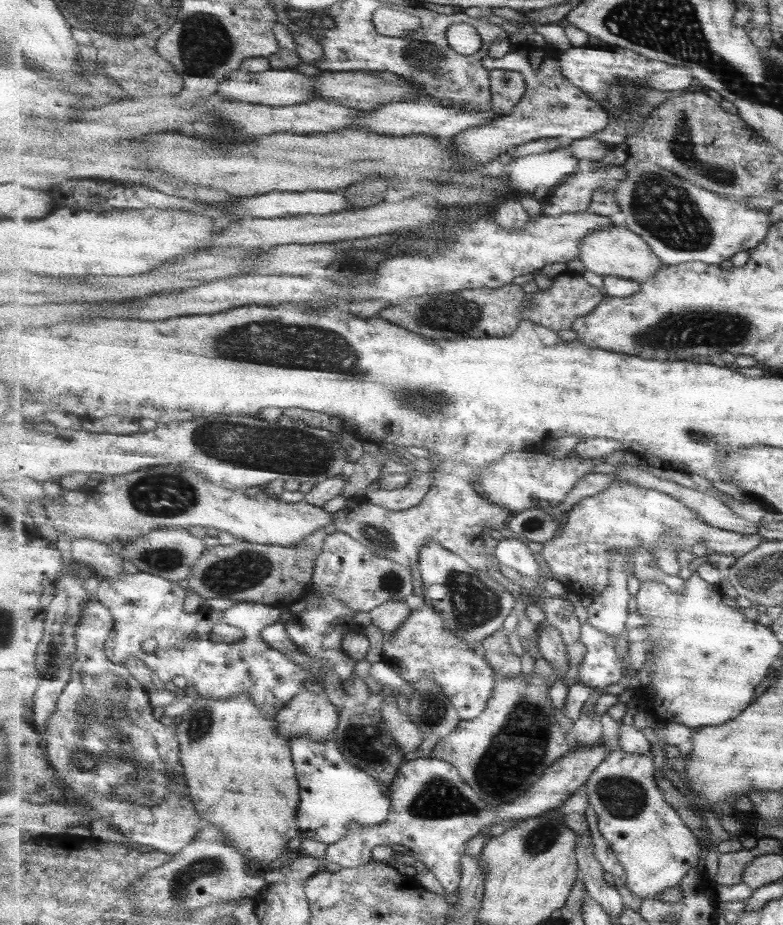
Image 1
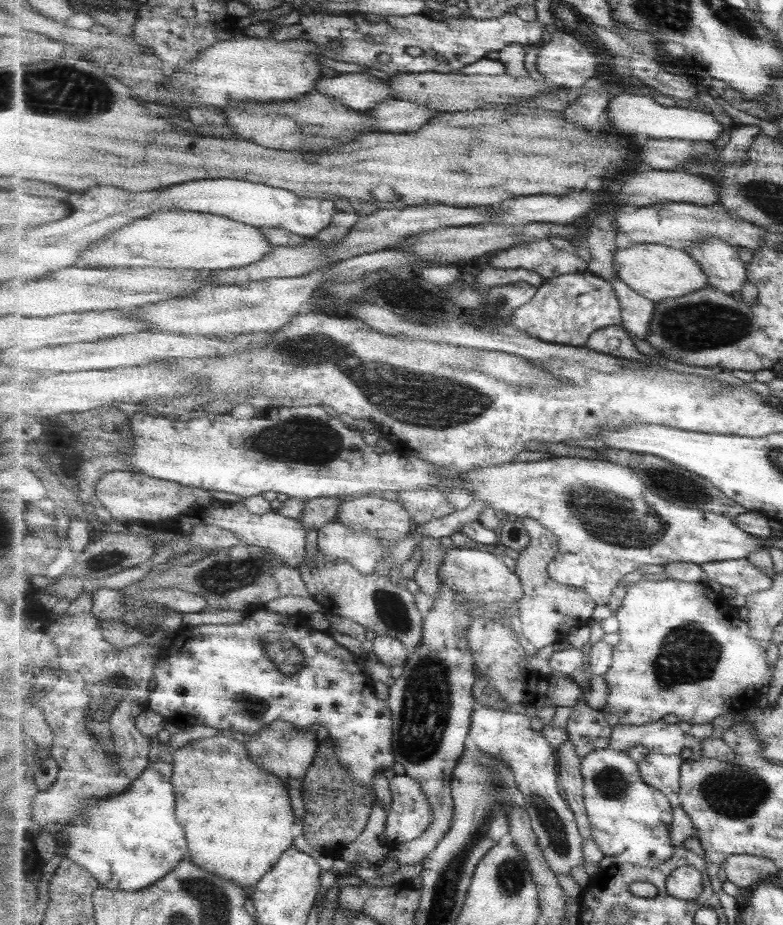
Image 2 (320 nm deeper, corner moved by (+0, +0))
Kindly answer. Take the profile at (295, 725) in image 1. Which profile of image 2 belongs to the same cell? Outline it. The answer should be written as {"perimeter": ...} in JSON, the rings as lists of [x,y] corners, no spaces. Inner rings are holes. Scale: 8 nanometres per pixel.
{"perimeter":[[[277,720],[261,732],[247,738],[245,742],[247,742],[246,747],[249,748],[250,756],[255,756],[255,762],[259,762],[259,766],[263,766],[267,772],[279,776],[283,782],[286,782],[294,802],[295,815],[301,821],[307,814],[303,795],[304,780],[322,748],[321,742],[315,735],[315,729],[305,730],[298,728],[298,725],[289,724],[285,720]]]}

